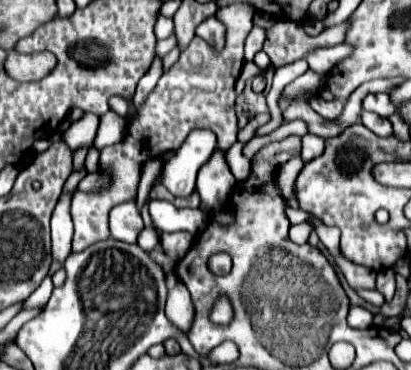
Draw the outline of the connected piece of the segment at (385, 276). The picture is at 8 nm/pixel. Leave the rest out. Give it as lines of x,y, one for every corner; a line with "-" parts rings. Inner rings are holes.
384,270
384,272
378,272
378,280
376,280
376,288
378,292
384,294
386,300
392,300
394,296
394,270

